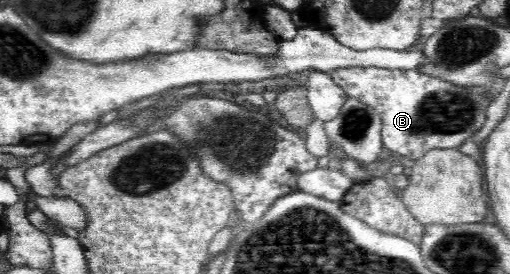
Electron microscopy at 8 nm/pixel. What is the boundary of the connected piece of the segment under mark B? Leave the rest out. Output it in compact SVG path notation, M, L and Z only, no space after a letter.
M348 67L329 71L333 81L348 97L353 97L373 108L382 121L382 142L384 147L399 153L408 162L413 163L423 157L430 149L458 148L473 137L486 121L487 107L494 99L489 96L490 84L486 86L461 87L439 77L433 77L419 70L381 69L378 67Z

